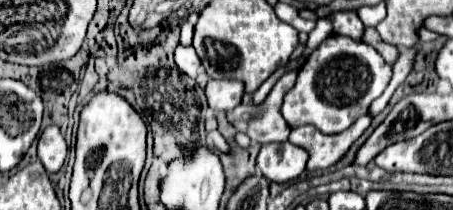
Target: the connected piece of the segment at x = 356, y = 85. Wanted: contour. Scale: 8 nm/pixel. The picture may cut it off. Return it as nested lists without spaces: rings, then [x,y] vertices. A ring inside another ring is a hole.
[[[330,35],[300,67],[296,85],[284,97],[282,115],[292,129],[310,123],[322,133],[340,133],[368,111],[370,103],[384,93],[390,77],[392,67],[386,65],[374,47],[344,35]]]

